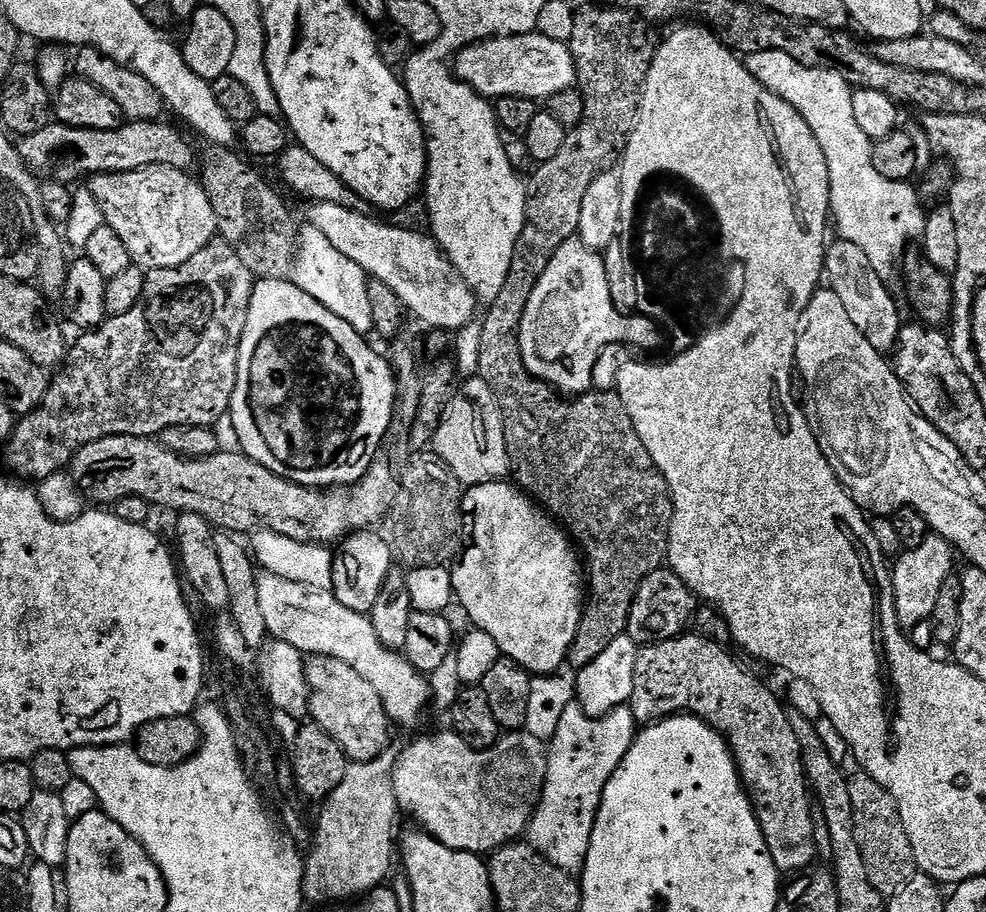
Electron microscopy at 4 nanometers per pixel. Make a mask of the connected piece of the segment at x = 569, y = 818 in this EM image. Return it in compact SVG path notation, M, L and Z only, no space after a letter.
M579 702L566 706L558 722L558 730L554 730L554 738L548 744L546 782L540 795L540 803L536 805L526 829L527 843L564 872L583 873L584 860L590 850L590 838L594 834L594 822L596 812L600 809L602 794L614 770L618 770L622 758L626 758L630 746L635 742L637 731L638 722L634 718L631 707L615 708L604 716L587 716Z

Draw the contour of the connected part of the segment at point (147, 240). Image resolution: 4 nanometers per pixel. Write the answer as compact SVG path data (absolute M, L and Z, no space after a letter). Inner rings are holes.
M150 166L94 176L90 184L103 223L126 242L133 264L140 268L182 266L182 262L190 262L198 250L217 239L214 206L210 206L203 184L187 172L170 166Z

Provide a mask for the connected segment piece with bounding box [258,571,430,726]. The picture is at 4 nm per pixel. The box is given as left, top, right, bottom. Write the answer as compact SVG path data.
M266 571L258 575L258 599L271 639L290 642L290 646L308 656L329 656L346 662L346 666L354 666L378 690L393 725L419 722L424 707L430 704L429 681L397 649L378 642L378 634L374 634L372 621L365 613L342 606L333 592L314 590L314 586L290 582L290 578Z

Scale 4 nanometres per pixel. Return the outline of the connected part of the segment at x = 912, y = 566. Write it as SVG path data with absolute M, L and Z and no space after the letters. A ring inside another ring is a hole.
M930 534L922 546L901 551L895 561L892 573L894 606L901 628L910 630L920 622L931 621L934 605L938 603L938 594L949 576L953 575L952 556L954 549L941 536Z

